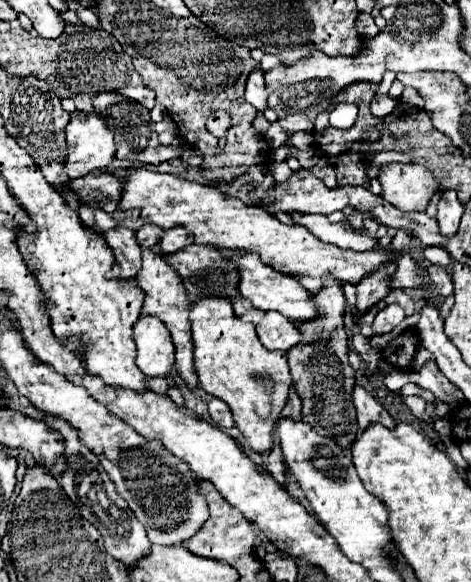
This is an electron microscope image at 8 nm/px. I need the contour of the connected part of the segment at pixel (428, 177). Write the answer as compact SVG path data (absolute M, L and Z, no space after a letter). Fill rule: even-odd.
M381 165L379 181L383 199L401 211L425 211L433 195L439 193L439 181L423 165Z

